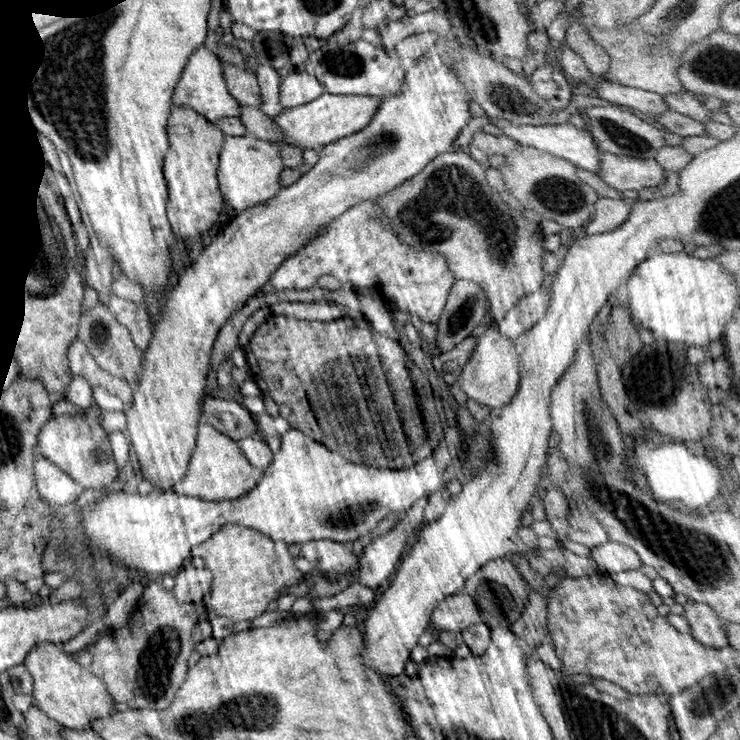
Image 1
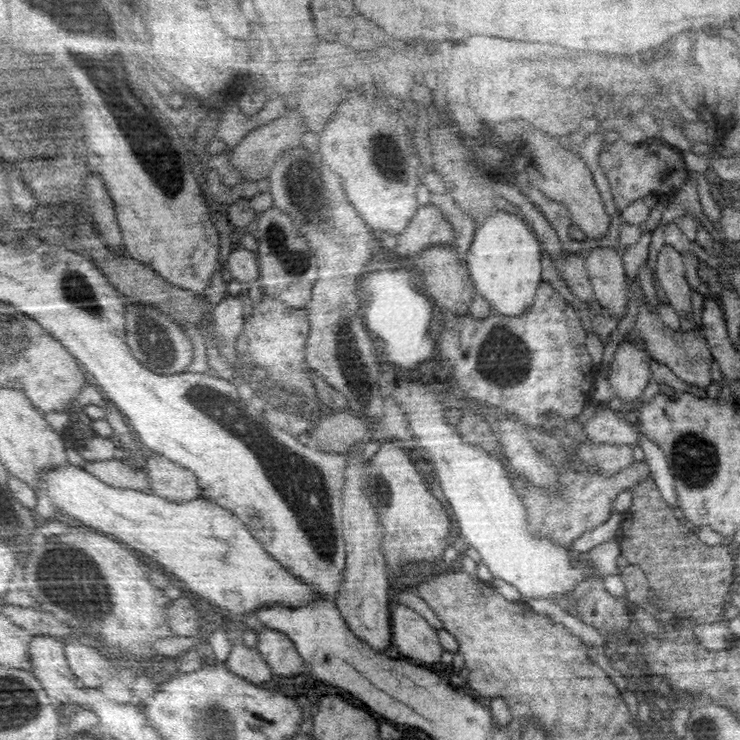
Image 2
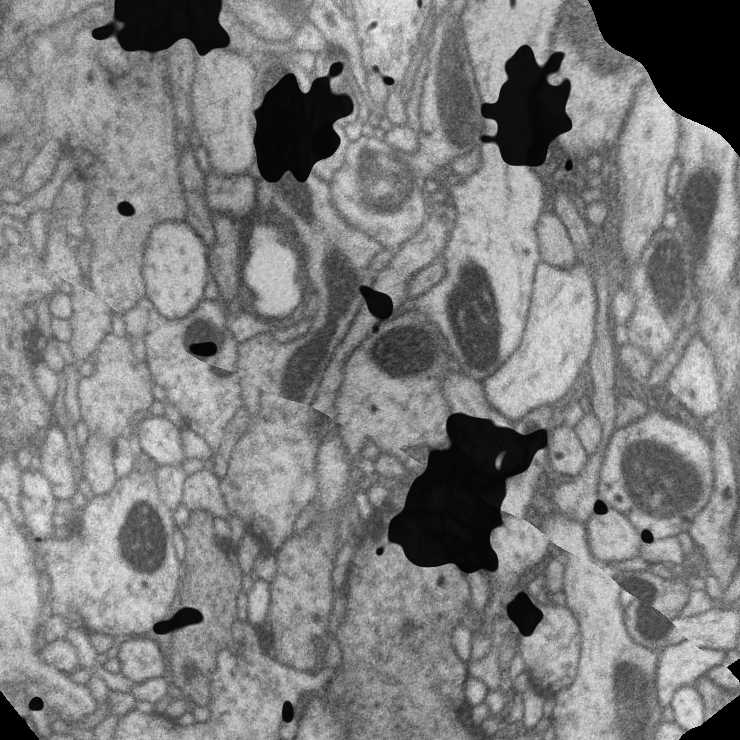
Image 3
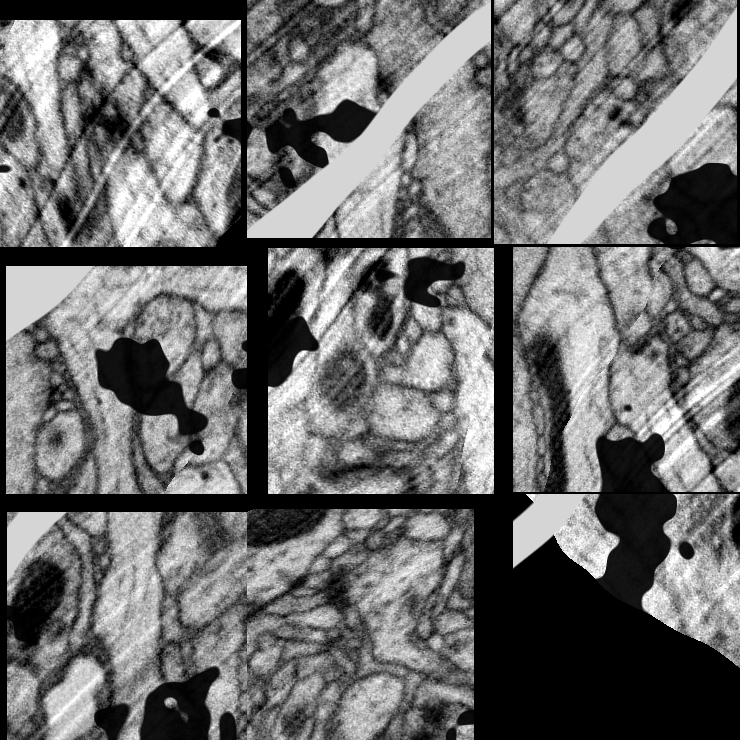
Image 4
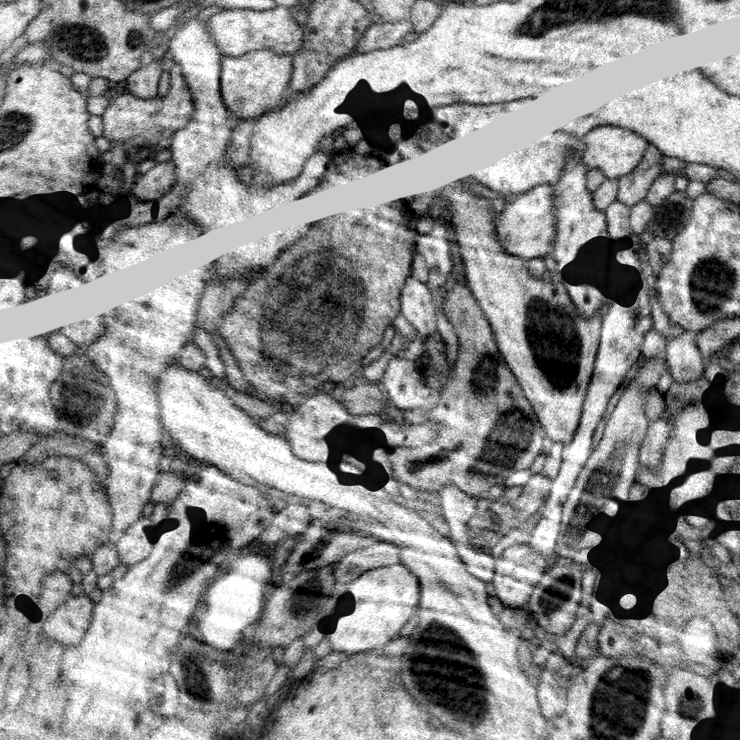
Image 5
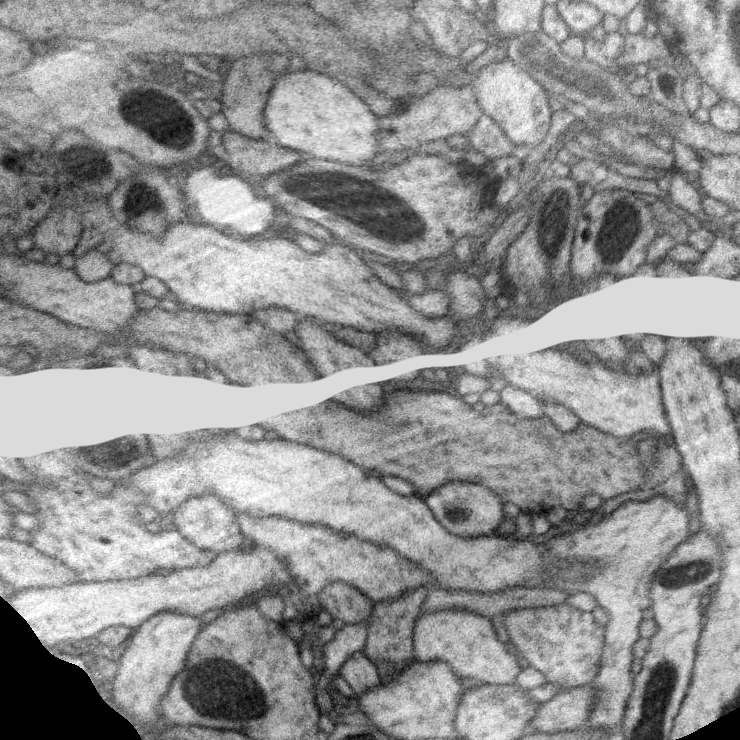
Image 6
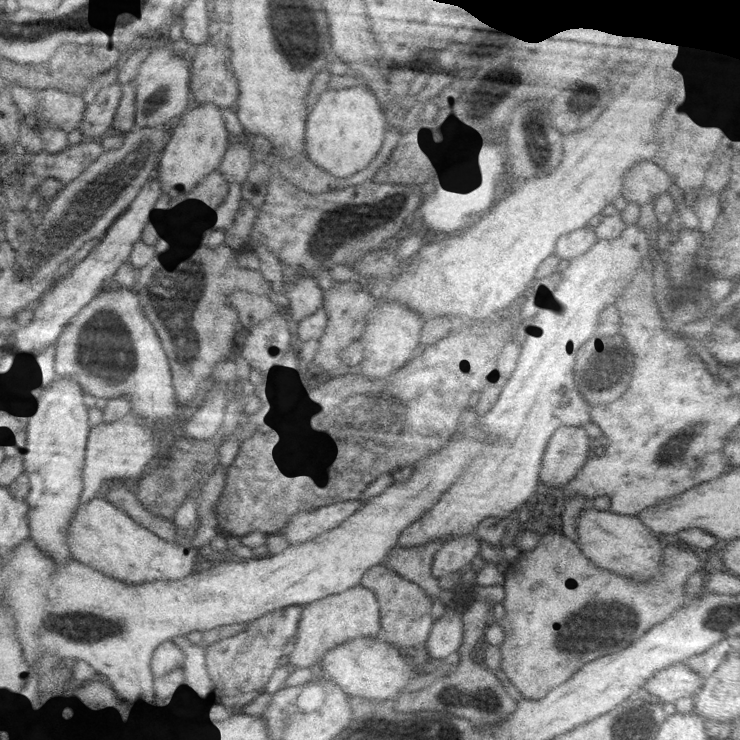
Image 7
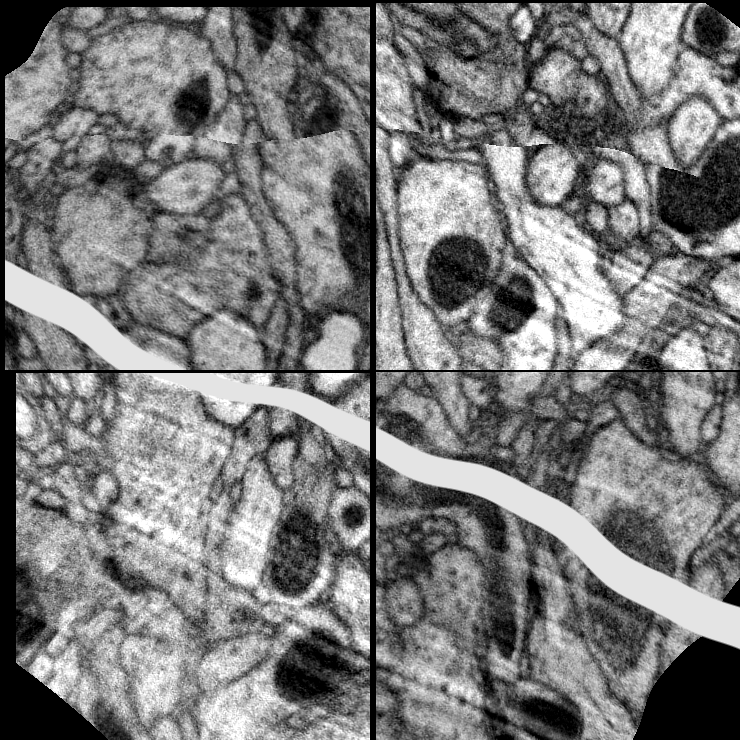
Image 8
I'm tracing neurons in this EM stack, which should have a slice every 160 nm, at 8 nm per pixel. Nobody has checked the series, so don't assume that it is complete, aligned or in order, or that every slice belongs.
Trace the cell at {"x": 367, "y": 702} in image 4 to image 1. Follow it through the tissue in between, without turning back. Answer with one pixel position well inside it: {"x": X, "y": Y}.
{"x": 622, "y": 173}

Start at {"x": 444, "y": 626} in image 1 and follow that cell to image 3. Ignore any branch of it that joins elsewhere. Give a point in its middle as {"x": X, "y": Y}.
{"x": 556, "y": 246}

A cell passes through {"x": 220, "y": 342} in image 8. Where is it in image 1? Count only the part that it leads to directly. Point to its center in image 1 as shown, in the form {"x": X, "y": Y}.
{"x": 682, "y": 298}

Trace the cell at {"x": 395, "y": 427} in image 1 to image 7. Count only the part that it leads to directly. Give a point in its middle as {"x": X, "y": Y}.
{"x": 341, "y": 436}

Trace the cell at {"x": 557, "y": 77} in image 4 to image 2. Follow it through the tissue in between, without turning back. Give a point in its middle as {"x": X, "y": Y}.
{"x": 632, "y": 172}

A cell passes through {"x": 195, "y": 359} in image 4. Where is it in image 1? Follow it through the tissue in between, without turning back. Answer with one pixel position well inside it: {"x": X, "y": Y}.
{"x": 217, "y": 471}

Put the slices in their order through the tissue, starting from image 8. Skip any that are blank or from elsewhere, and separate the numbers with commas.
8, 3, 2, 4, 6, 7, 5, 1

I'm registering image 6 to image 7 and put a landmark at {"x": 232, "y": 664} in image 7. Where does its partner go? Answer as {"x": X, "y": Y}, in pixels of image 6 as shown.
{"x": 569, "y": 636}

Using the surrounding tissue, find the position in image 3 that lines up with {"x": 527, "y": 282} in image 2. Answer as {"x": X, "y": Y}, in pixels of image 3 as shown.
{"x": 155, "y": 285}

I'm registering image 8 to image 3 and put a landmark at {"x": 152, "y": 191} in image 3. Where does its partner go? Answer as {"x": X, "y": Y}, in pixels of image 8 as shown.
{"x": 195, "y": 470}

